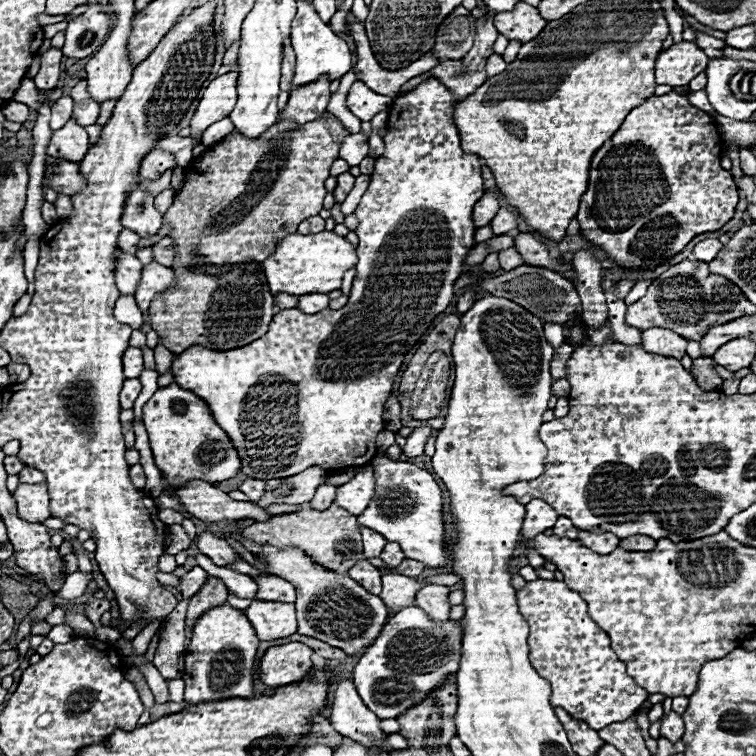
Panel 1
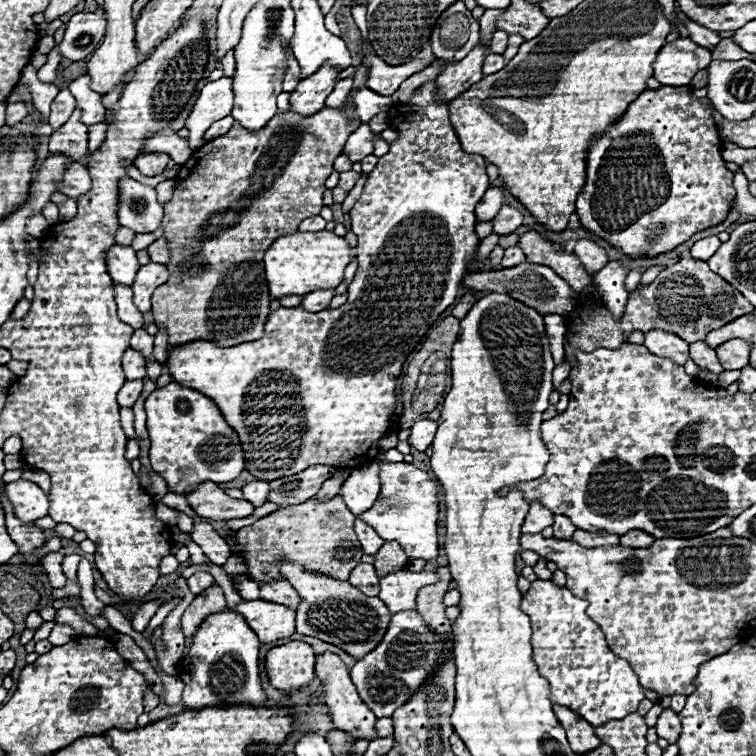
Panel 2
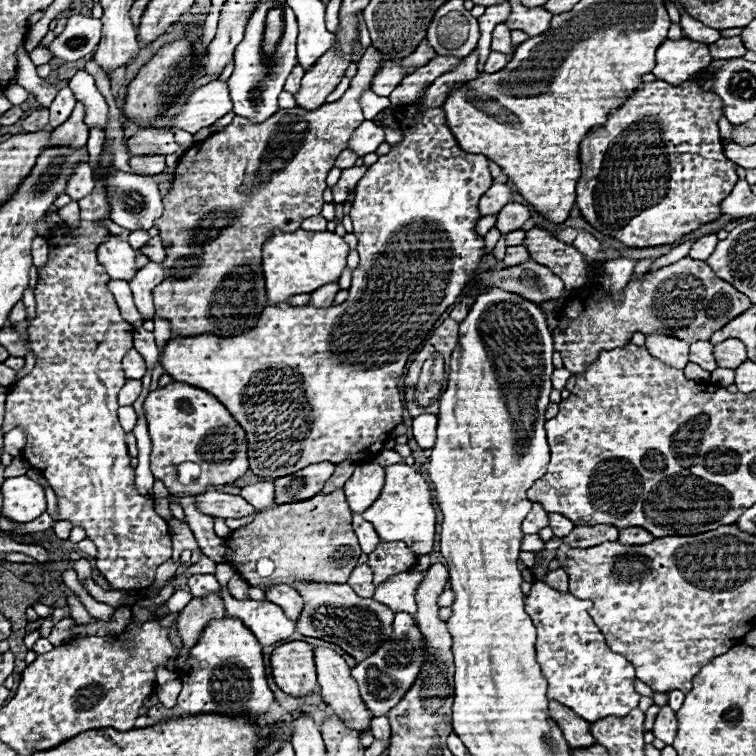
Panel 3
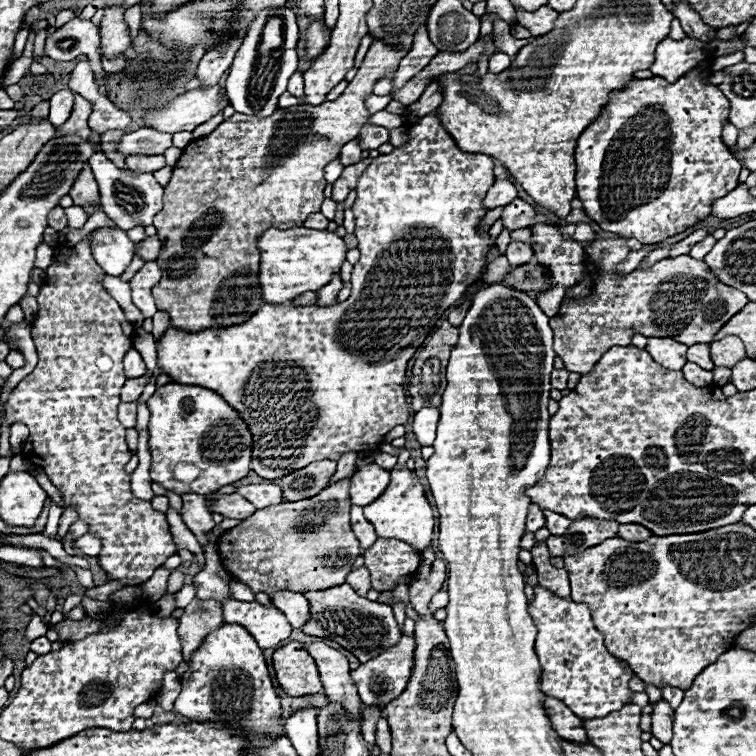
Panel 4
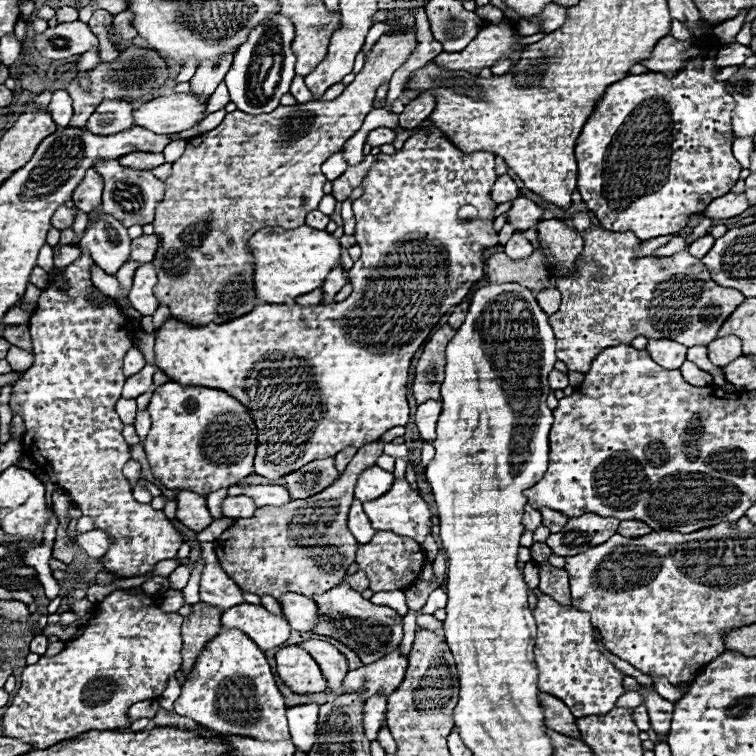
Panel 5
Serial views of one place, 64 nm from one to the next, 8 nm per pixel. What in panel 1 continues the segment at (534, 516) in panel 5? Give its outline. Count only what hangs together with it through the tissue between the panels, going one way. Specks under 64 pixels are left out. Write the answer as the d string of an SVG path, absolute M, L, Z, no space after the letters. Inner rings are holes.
M536 498L530 504L526 504L526 518L524 518L522 534L524 538L534 538L536 534L542 534L544 530L552 528L556 520L558 520L558 514L554 512L554 508L546 504L544 500Z

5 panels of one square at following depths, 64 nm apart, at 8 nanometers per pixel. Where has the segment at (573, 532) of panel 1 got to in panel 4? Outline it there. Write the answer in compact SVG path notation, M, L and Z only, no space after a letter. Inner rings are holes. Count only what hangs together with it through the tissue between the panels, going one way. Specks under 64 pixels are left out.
M544 510L544 516L546 516L546 528L548 528L554 536L562 536L562 532L566 532L568 526L570 526L570 520L568 520L566 516L562 516L562 514Z

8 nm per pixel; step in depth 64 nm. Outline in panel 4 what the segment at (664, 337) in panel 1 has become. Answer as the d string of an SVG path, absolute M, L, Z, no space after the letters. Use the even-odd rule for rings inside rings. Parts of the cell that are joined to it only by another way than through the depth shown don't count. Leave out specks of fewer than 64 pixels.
M648 338L646 350L664 368L682 370L682 366L686 364L686 350L688 350L688 346L678 342L678 340L674 340L674 338Z

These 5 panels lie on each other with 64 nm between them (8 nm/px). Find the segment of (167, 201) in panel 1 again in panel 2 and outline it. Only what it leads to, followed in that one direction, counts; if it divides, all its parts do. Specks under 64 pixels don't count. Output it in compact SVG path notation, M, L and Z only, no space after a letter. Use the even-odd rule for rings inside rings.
M166 180L166 182L160 182L160 184L156 186L156 192L158 192L158 202L164 206L164 204L170 200L172 192L174 192L174 180Z

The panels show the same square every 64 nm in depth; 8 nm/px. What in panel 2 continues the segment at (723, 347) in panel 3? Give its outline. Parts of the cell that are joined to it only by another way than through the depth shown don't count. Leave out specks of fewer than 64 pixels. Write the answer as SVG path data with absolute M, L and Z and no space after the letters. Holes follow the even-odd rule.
M740 338L728 340L716 348L716 356L724 370L742 370L744 366L748 366L750 344Z

